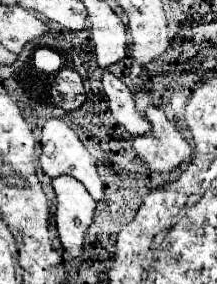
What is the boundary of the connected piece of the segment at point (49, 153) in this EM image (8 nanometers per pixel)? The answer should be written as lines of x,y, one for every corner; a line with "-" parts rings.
57,117
47,119
45,125
43,125
43,143
41,143
39,165
41,165
41,169
49,177
55,177
55,175
73,175
77,181
81,181
85,185
85,189
91,193
91,197
95,197
95,201
103,199
103,185
101,185
101,179
97,179
95,159
85,149
85,145
79,141
79,137
73,133
73,129
69,129

